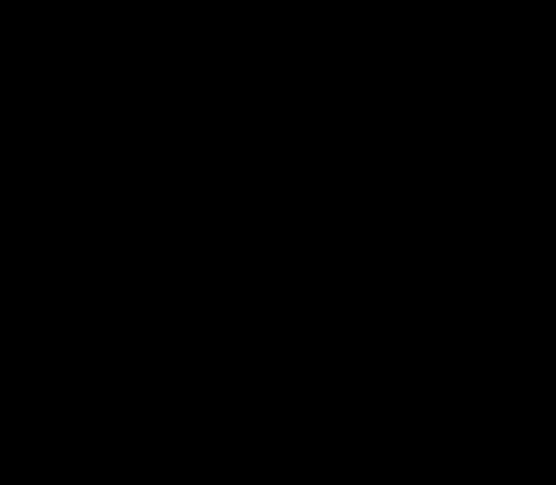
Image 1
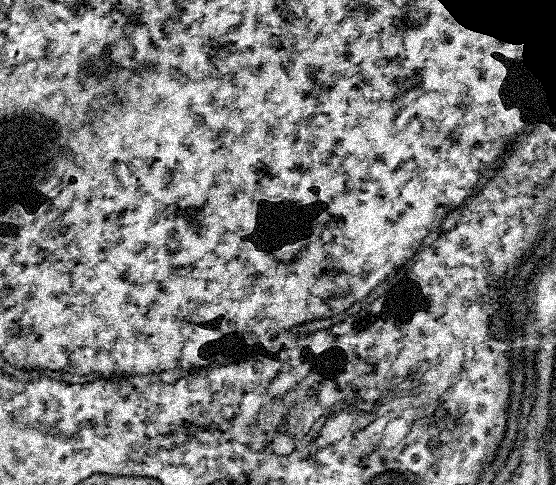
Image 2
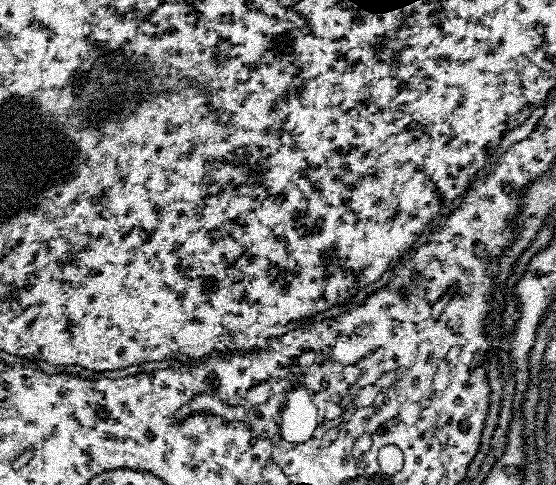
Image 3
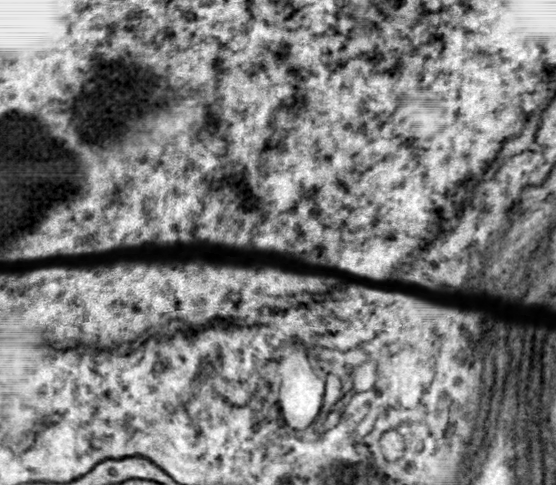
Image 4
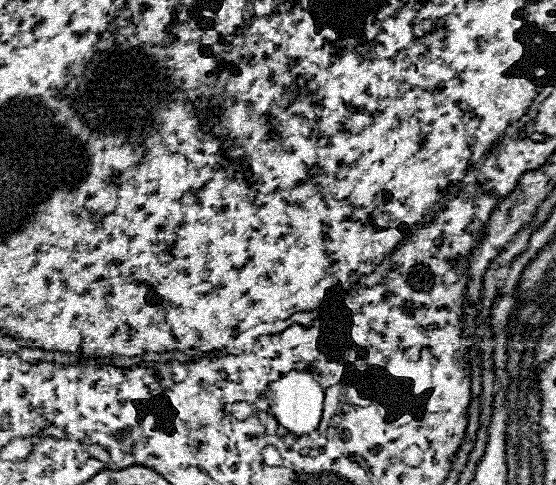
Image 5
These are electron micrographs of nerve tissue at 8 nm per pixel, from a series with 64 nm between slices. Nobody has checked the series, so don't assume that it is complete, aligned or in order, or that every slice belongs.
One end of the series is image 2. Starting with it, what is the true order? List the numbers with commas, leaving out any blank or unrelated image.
2, 3, 4, 5

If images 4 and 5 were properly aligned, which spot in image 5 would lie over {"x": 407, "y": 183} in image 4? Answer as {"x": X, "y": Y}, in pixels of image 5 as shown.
{"x": 409, "y": 164}

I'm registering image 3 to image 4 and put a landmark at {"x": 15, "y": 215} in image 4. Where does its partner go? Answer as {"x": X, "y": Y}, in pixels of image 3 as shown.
{"x": 17, "y": 198}

